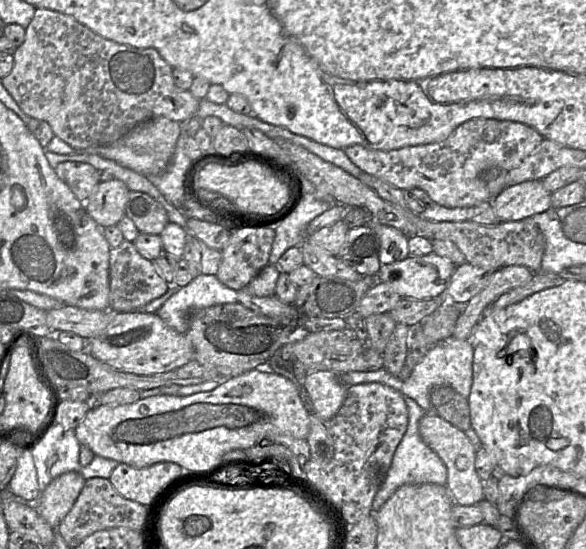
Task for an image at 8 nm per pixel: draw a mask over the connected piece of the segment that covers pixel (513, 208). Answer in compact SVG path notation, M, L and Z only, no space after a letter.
M529 180L505 188L492 204L499 222L520 221L551 208L551 196L541 180Z

